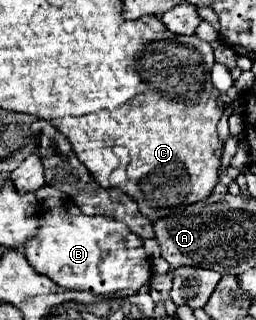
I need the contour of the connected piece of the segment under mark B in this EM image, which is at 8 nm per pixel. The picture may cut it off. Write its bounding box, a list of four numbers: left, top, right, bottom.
[21,205,153,295]

